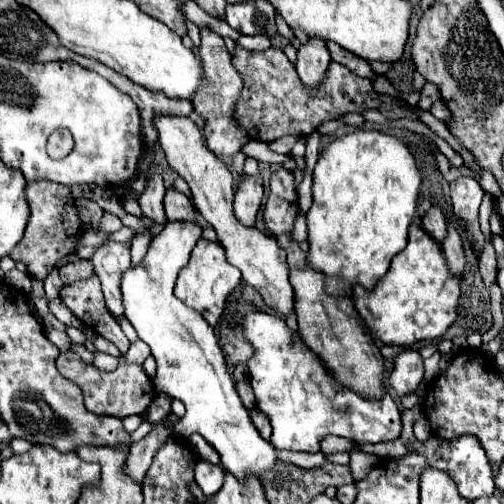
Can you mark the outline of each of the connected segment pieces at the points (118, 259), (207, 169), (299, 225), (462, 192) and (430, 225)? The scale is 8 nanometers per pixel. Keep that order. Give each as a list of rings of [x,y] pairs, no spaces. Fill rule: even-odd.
[[[107,243],[101,245],[91,257],[95,265],[95,275],[101,279],[103,285],[107,307],[117,321],[125,319],[123,299],[121,299],[121,275],[131,265],[129,251],[131,249],[127,243]]]
[[[155,117],[155,127],[159,131],[161,147],[167,155],[171,169],[175,169],[189,185],[193,193],[193,203],[205,221],[215,229],[219,243],[227,251],[227,261],[241,271],[241,277],[251,285],[267,307],[275,313],[287,317],[293,313],[293,287],[289,283],[289,267],[285,261],[285,249],[265,233],[255,227],[247,227],[233,215],[233,175],[221,159],[217,159],[205,145],[201,131],[189,117]]]
[[[300,210],[292,230],[292,238],[294,241],[300,243],[307,239],[307,235],[306,215],[305,212]]]
[[[463,175],[451,183],[453,213],[457,217],[463,217],[467,225],[471,225],[471,237],[475,237],[479,249],[483,249],[483,233],[479,229],[479,217],[477,217],[481,199],[483,199],[483,189],[473,177]]]
[[[433,205],[433,207],[425,213],[425,217],[423,217],[423,227],[425,227],[425,231],[427,231],[433,239],[443,241],[443,237],[445,237],[445,233],[447,233],[447,225],[445,225],[445,215],[443,215],[441,207]]]

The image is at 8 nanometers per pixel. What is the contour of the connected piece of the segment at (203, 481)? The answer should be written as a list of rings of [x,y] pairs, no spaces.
[[[201,459],[197,461],[195,481],[207,497],[215,495],[215,491],[221,489],[223,477],[225,477],[225,469],[221,465],[213,465],[213,463],[207,463],[207,461],[201,461]]]

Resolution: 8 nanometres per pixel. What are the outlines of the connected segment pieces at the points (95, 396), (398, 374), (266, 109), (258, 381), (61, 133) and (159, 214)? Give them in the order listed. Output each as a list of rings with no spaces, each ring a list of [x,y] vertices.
[[[70,351],[61,352],[56,359],[59,373],[71,379],[75,385],[81,387],[85,397],[87,411],[95,415],[111,415],[111,417],[127,417],[127,415],[141,415],[147,411],[149,403],[153,401],[153,385],[151,379],[145,375],[141,365],[129,365],[125,357],[119,357],[119,367],[113,373],[101,371],[97,367],[89,367],[81,358]]]
[[[405,349],[393,361],[393,371],[389,377],[389,387],[395,397],[413,393],[423,379],[423,359],[419,351]]]
[[[235,45],[231,61],[243,79],[243,89],[235,103],[233,117],[237,125],[247,131],[249,139],[271,143],[283,135],[307,137],[329,119],[339,119],[347,113],[379,109],[381,105],[381,99],[369,79],[351,73],[345,65],[339,65],[335,61],[329,63],[327,77],[317,91],[311,91],[301,83],[295,65],[277,47],[271,47],[267,51],[247,51]]]
[[[251,309],[249,315],[243,317],[243,333],[247,341],[255,347],[255,355],[247,361],[249,365],[249,375],[251,375],[251,387],[255,393],[257,407],[269,417],[273,435],[271,435],[271,445],[275,449],[287,449],[287,451],[307,451],[307,453],[317,453],[319,451],[319,441],[325,435],[333,435],[329,431],[335,431],[337,437],[351,439],[355,443],[385,443],[385,441],[395,441],[401,435],[401,411],[395,403],[395,399],[385,393],[381,401],[367,401],[361,399],[359,395],[351,393],[343,385],[339,385],[325,367],[321,365],[319,357],[303,345],[299,335],[293,335],[291,329],[285,325],[283,319],[261,313]]]
[[[58,129],[49,136],[46,150],[52,159],[61,159],[66,157],[73,147],[74,140],[71,133],[67,129]]]
[[[153,175],[147,181],[143,195],[139,197],[139,205],[145,219],[151,219],[153,223],[167,223],[167,217],[163,211],[163,197],[165,197],[163,179],[159,175]]]

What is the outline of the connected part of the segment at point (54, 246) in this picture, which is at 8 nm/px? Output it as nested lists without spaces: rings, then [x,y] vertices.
[[[43,179],[43,181],[29,183],[25,193],[27,193],[27,201],[31,207],[31,217],[29,217],[21,243],[9,253],[9,257],[13,261],[25,263],[29,275],[35,275],[37,279],[43,281],[51,273],[55,263],[63,255],[69,255],[79,245],[81,235],[83,235],[83,225],[81,225],[79,211],[75,207],[69,187]]]

